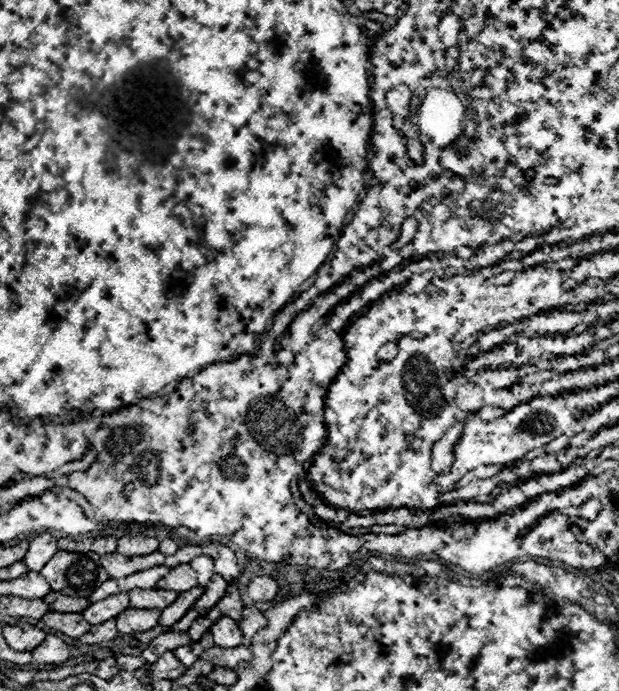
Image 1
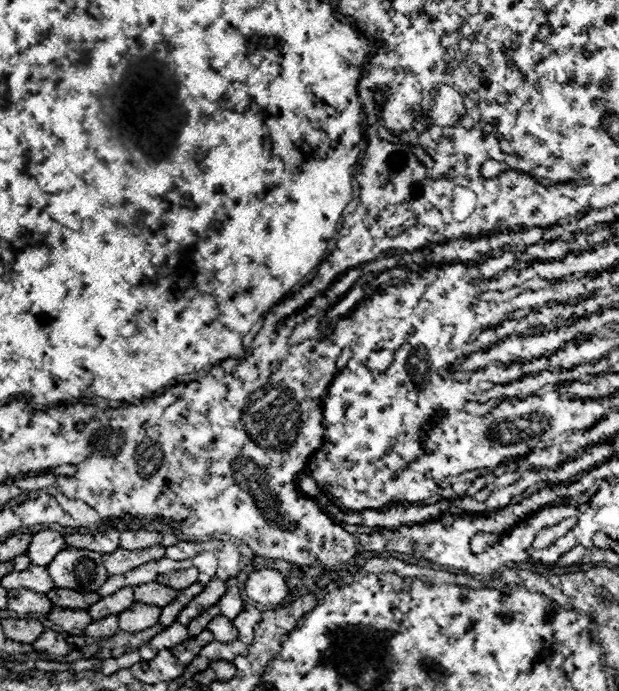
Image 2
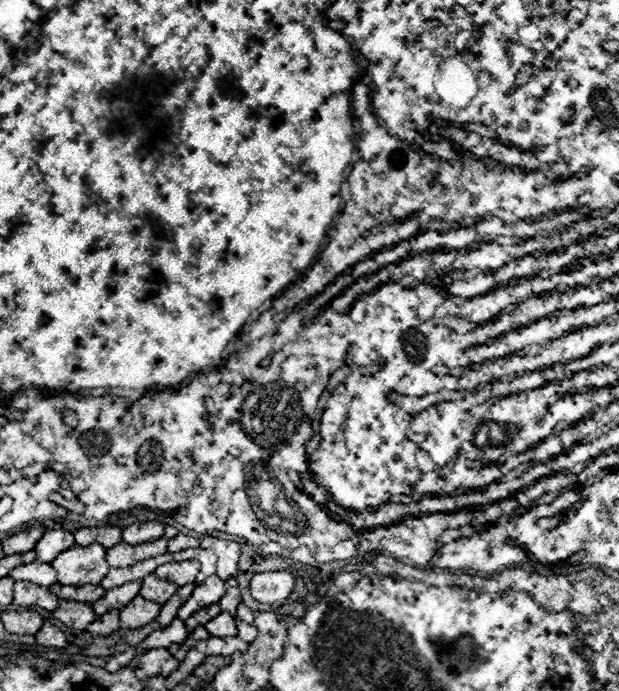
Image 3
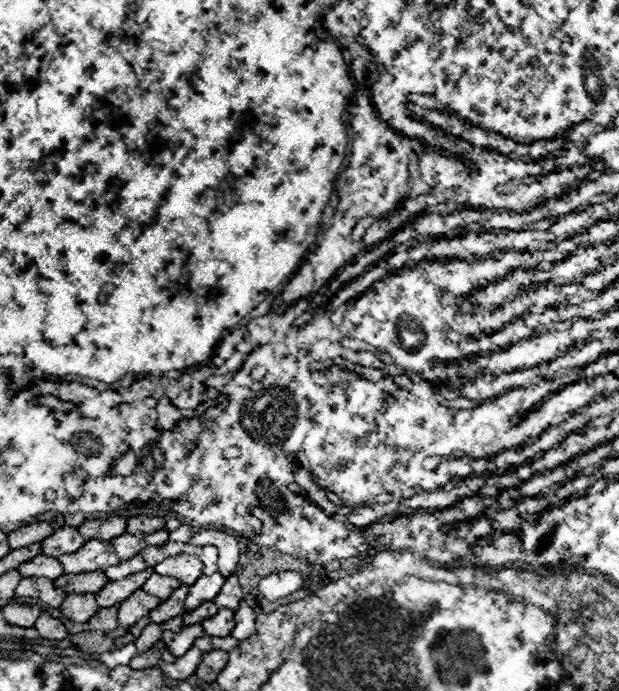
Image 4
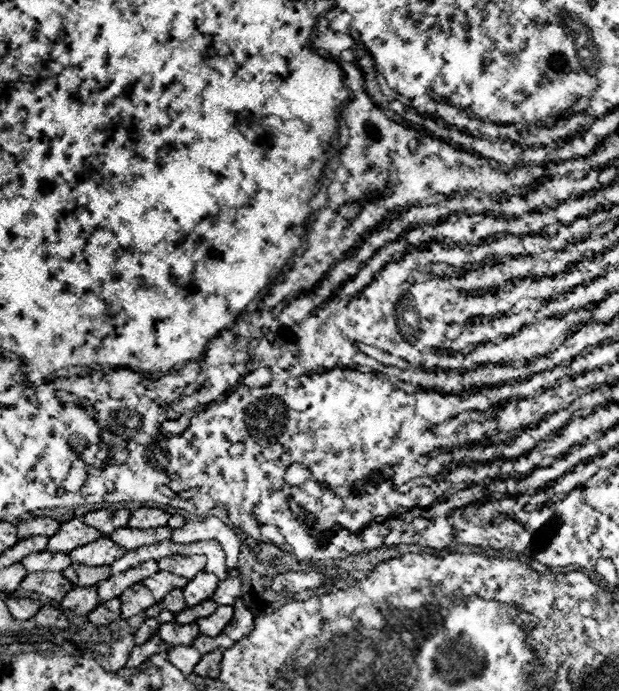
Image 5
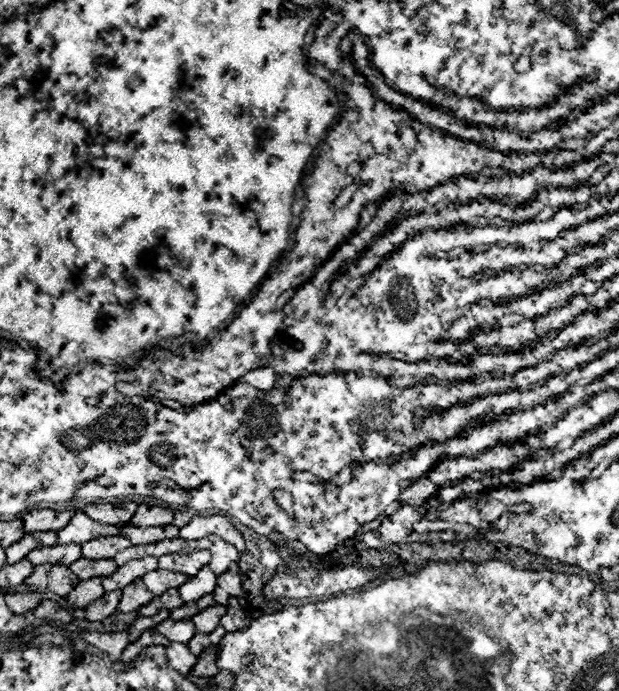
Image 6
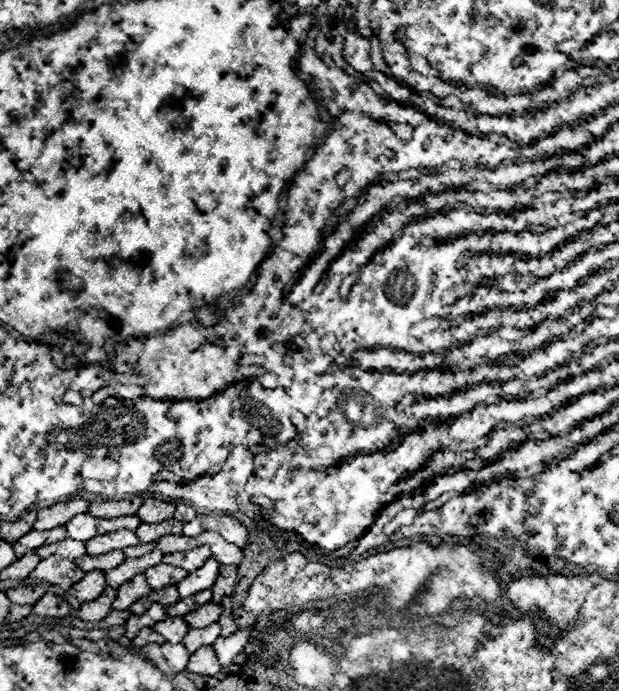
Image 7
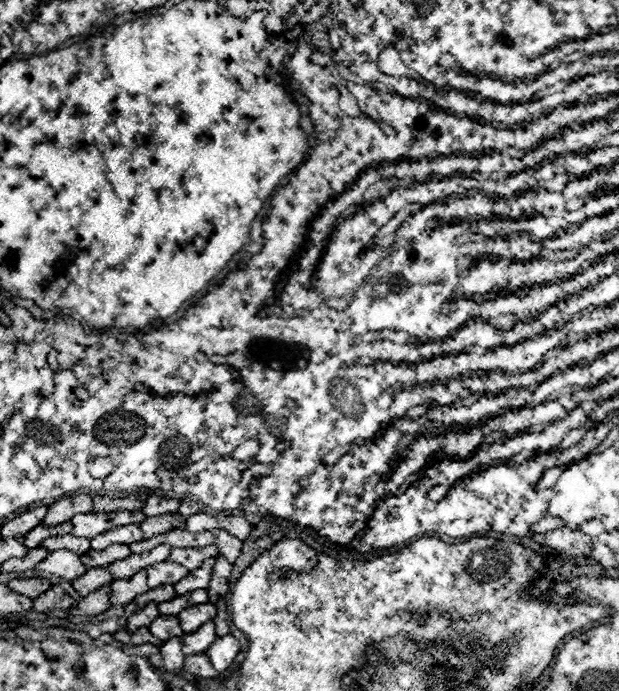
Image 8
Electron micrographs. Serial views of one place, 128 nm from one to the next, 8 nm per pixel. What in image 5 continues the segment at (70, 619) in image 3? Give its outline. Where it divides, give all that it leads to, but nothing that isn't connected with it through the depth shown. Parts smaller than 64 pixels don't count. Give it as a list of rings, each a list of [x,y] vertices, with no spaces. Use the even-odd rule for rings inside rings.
[[[76,586],[72,590],[72,594],[68,594],[68,598],[62,600],[62,606],[70,608],[76,616],[86,616],[98,604],[100,602],[98,602],[98,594],[96,594],[96,586],[86,586],[86,588]]]

